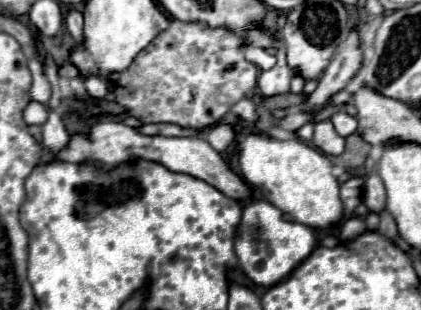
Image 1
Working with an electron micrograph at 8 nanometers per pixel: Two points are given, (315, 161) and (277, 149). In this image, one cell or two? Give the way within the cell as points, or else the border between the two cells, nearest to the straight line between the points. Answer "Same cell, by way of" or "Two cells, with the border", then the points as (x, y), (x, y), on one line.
Same cell, by way of (313, 156)

